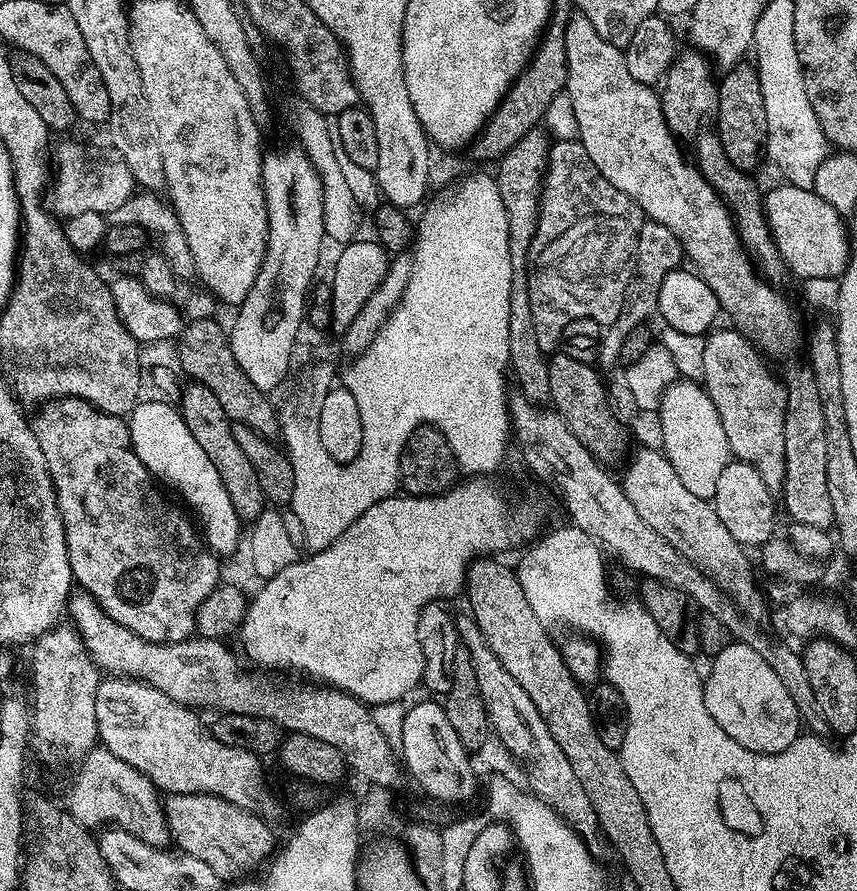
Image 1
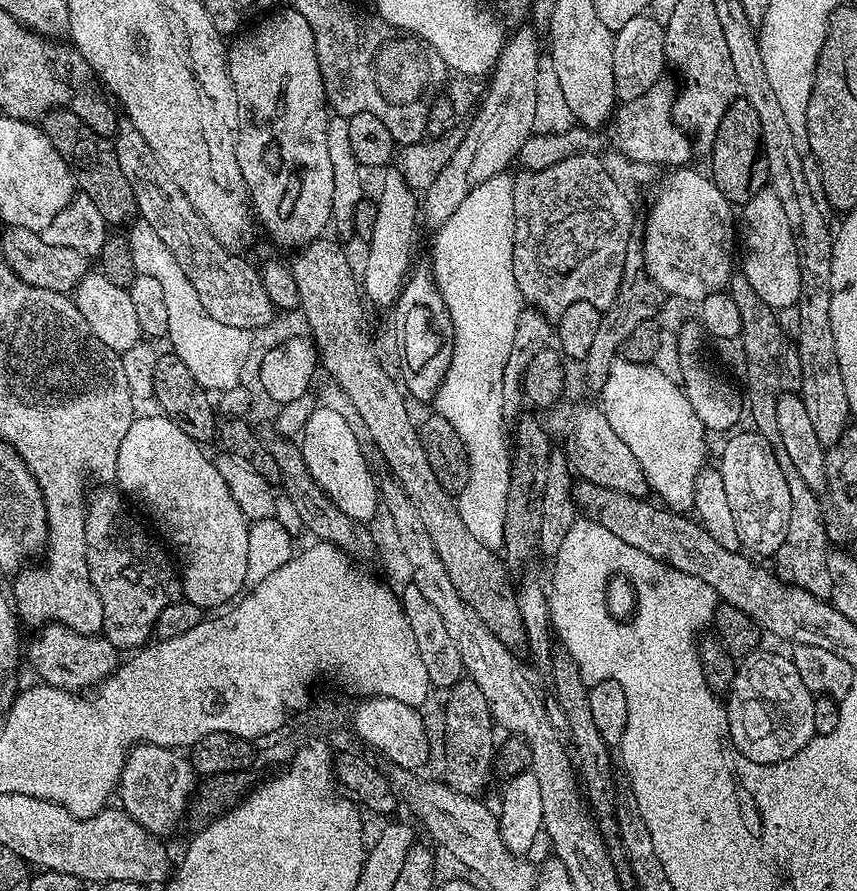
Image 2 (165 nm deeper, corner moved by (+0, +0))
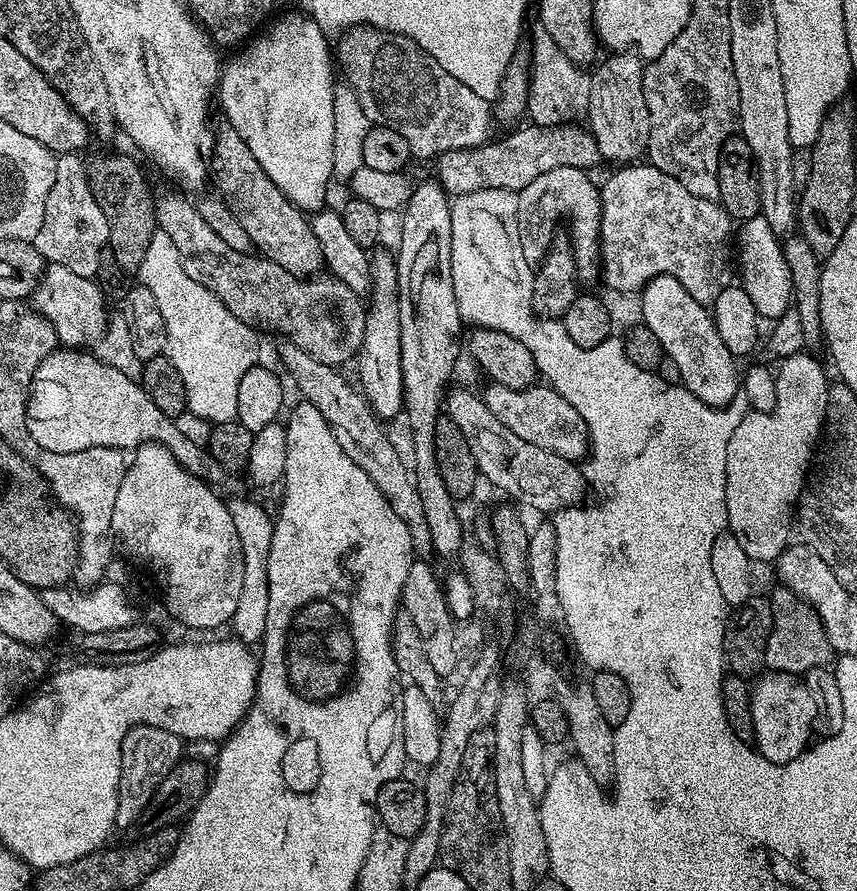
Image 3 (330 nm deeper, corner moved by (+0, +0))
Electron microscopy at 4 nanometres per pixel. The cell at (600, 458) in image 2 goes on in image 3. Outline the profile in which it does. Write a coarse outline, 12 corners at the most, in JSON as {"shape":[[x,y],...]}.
{"shape":[[489,383],[484,405],[518,438],[573,462],[585,419],[548,385]]}

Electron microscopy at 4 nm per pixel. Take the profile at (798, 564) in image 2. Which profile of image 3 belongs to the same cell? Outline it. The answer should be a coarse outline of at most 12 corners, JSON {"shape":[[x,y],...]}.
{"shape":[[791,588],[768,601],[762,662],[802,676],[836,653],[817,612]]}

